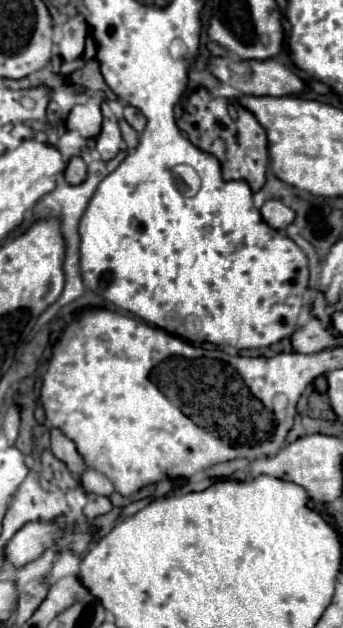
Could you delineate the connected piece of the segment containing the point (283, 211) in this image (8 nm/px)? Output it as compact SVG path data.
M279 199L265 201L265 205L261 207L261 215L263 215L263 221L275 229L285 229L295 219L295 211L283 205Z

